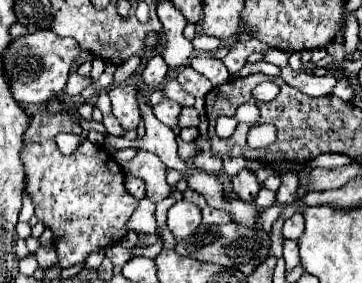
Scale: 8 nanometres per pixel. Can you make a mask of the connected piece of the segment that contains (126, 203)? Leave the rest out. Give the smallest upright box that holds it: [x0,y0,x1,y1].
[22,111,138,267]

